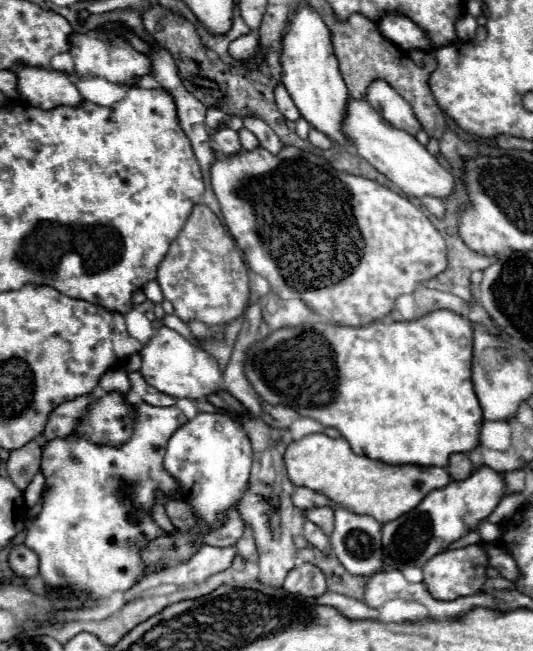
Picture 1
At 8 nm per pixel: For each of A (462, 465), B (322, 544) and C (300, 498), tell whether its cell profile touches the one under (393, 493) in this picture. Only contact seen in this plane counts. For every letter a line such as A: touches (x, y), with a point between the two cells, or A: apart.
A: touches (448, 473)
B: apart
C: touches (318, 492)

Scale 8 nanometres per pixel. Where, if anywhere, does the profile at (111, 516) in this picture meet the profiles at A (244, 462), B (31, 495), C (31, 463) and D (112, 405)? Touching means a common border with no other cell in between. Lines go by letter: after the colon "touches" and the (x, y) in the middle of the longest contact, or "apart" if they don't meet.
A: touches (164, 457)
B: touches (43, 484)
C: touches (40, 457)
D: touches (110, 443)

